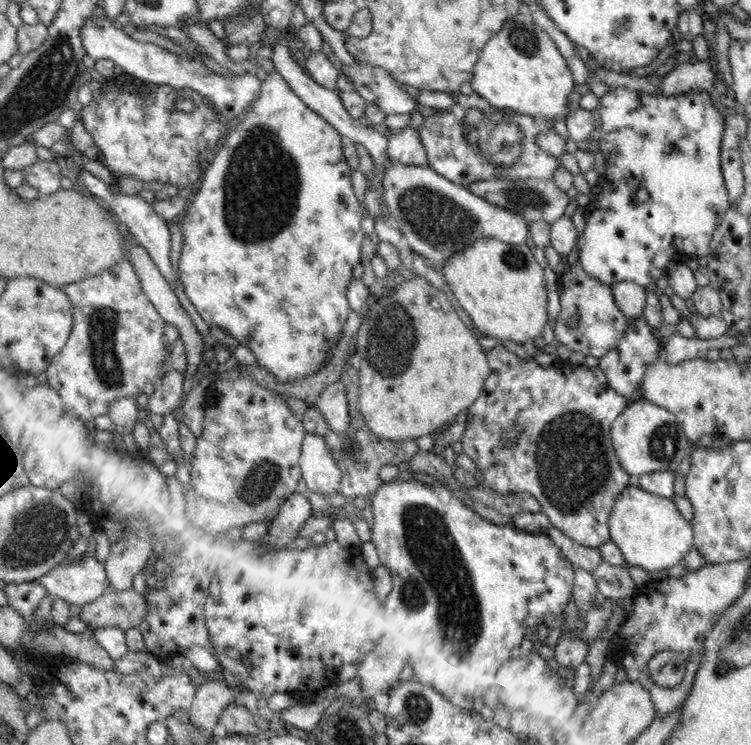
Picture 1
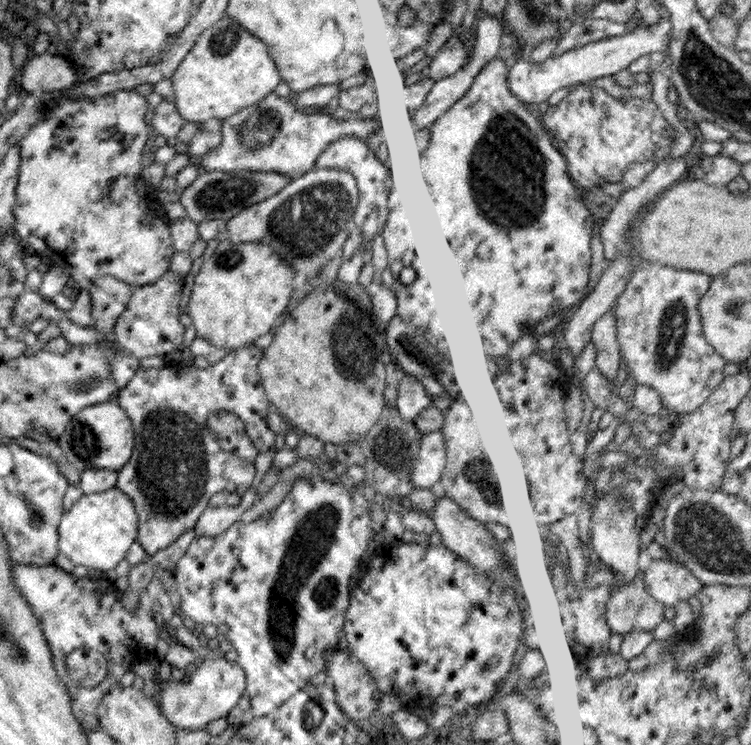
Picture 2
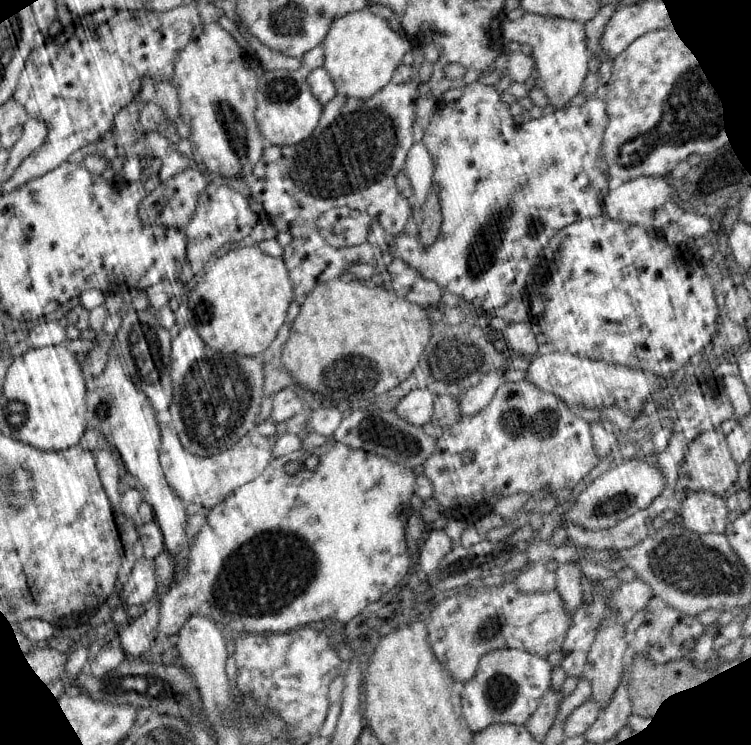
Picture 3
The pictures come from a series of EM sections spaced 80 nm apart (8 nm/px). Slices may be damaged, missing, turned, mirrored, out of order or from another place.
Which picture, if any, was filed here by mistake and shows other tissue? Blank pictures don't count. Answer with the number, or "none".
none

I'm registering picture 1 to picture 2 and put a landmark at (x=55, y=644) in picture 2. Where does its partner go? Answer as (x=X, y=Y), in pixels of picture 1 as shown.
(x=694, y=646)

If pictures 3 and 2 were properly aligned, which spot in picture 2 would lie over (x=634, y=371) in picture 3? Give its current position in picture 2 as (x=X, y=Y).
(x=496, y=598)

